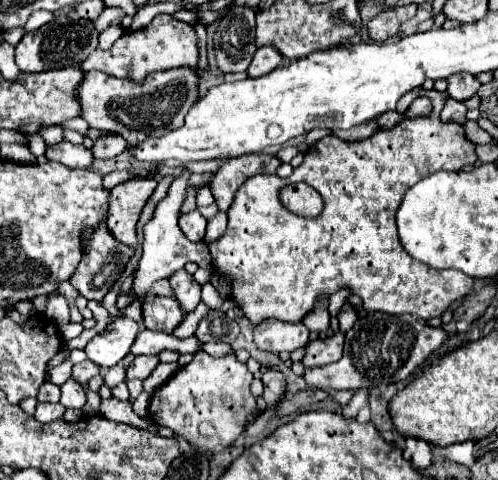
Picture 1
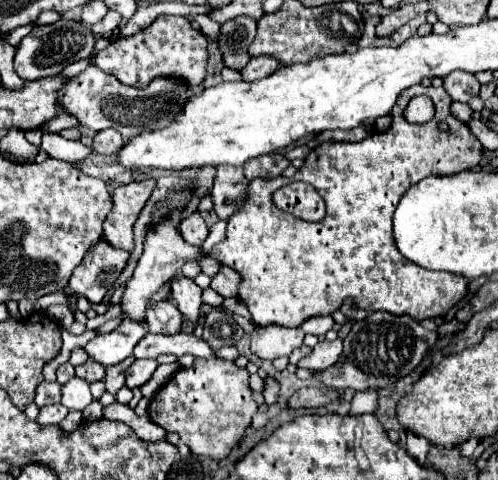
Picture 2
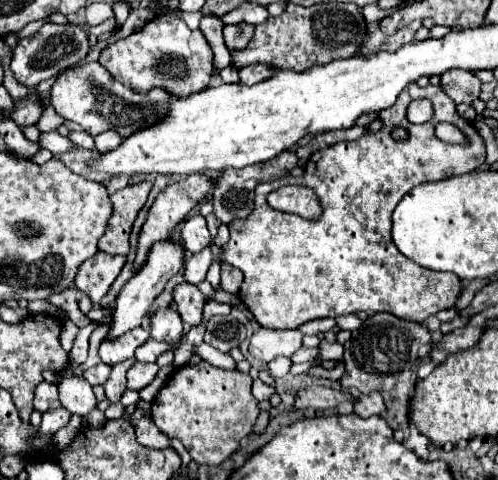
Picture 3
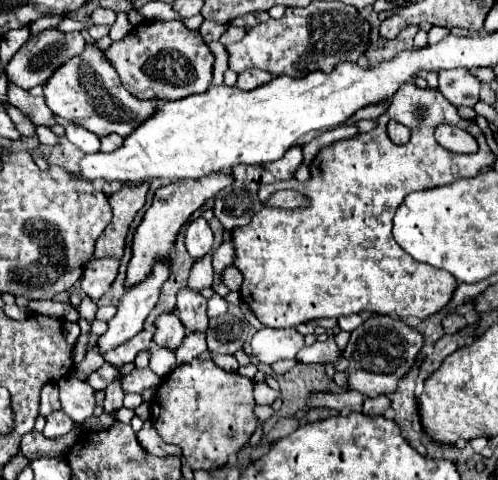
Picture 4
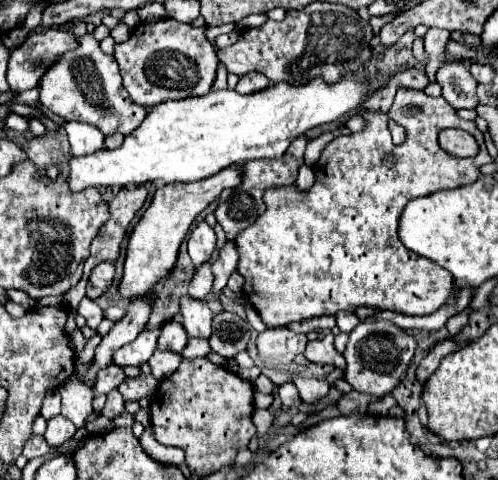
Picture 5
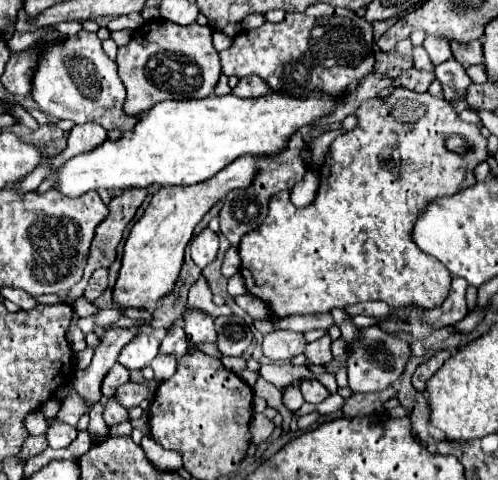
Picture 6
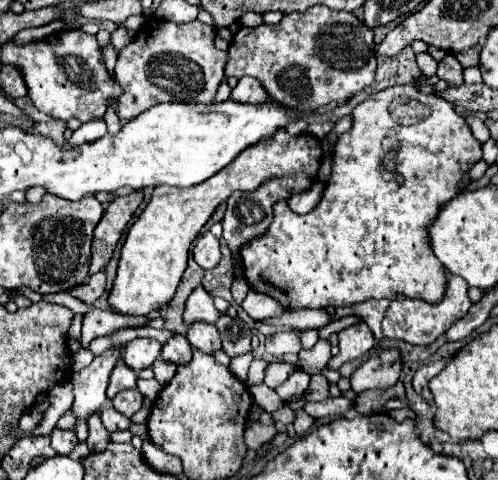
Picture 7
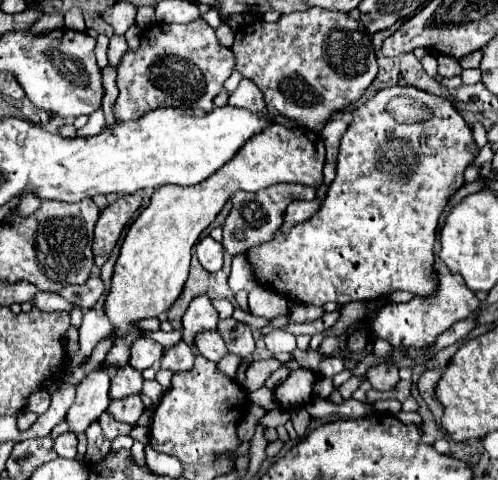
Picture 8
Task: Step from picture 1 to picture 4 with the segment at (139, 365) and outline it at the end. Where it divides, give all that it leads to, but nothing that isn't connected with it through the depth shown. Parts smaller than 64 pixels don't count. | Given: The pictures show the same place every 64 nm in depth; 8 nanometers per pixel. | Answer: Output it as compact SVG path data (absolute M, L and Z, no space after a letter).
M134 368L128 376L124 376L122 388L124 388L124 392L142 394L142 390L152 388L158 382L160 382L160 376L156 372L152 372L150 368Z

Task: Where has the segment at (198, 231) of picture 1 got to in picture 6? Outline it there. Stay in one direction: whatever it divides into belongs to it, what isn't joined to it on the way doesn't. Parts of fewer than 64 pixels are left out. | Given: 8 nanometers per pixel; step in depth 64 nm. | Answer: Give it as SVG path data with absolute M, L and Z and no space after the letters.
M204 228L198 236L190 240L190 256L194 264L200 268L206 268L216 258L216 252L218 252L218 236L210 228Z

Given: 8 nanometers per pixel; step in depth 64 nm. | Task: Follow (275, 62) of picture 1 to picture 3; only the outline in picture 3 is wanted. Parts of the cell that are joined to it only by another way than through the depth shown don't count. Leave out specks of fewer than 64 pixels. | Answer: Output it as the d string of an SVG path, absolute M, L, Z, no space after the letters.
M250 64L250 66L240 68L240 82L252 86L252 84L256 84L260 80L268 80L272 74L274 74L274 68L272 66L266 66L266 64Z

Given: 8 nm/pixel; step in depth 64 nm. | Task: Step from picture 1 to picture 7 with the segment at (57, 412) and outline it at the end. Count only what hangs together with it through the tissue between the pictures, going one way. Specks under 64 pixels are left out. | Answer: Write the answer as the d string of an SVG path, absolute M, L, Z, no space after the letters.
M54 428L52 434L50 434L50 440L52 440L52 442L50 442L52 448L54 448L58 454L62 454L62 456L66 456L66 454L76 446L76 442L78 442L74 430L62 430L62 428Z

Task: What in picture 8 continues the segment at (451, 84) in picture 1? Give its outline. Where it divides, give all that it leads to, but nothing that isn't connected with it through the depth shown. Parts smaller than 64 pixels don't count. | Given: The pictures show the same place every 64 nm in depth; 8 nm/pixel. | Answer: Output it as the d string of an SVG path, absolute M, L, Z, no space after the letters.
M444 54L438 56L438 74L442 78L452 78L452 76L458 76L460 72L462 72L462 66L458 64L456 58L444 56Z

